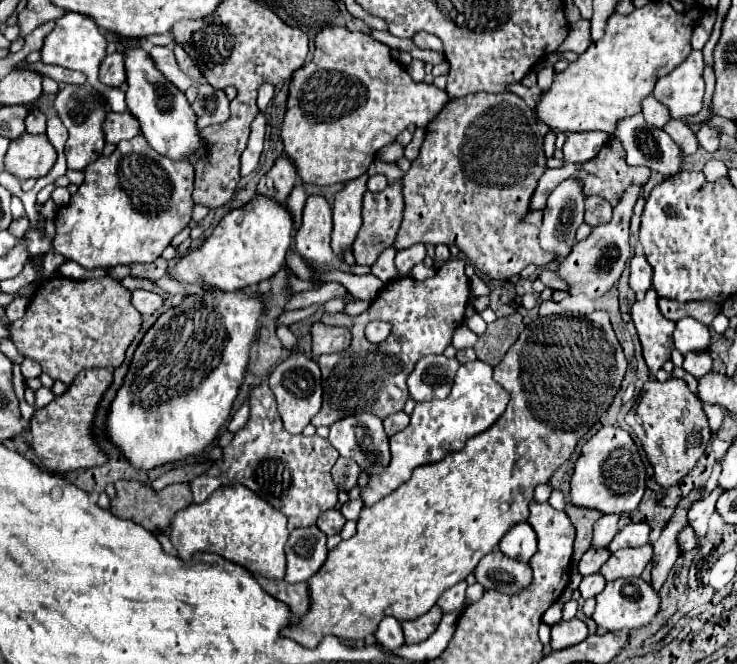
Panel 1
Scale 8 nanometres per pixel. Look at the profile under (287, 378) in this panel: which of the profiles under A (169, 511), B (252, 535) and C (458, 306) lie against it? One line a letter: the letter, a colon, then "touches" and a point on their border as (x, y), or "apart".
A: apart
B: apart
C: touches (321, 388)

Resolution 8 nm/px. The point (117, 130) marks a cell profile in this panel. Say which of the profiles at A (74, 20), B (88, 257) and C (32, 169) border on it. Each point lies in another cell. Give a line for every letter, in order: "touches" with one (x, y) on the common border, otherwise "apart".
A: touches (117, 112)
B: touches (127, 139)
C: apart

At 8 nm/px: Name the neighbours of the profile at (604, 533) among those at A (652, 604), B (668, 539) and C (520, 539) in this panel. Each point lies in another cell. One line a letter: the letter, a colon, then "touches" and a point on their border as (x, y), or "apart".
A: apart
B: apart
C: apart

